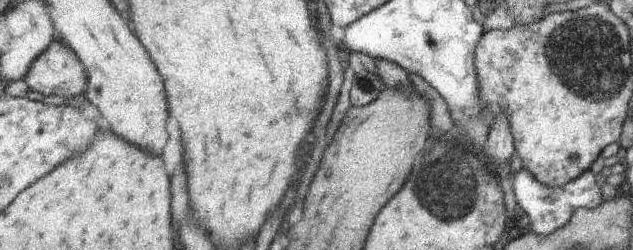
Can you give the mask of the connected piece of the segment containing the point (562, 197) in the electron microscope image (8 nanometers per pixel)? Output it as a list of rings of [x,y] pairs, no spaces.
[[[509,163],[495,166],[497,170],[494,170],[493,173],[499,180],[509,180],[515,202],[519,204],[521,210],[529,217],[528,230],[535,232],[535,234],[551,234],[551,232],[565,226],[565,223],[569,222],[570,216],[576,208],[593,209],[597,208],[602,202],[599,186],[595,182],[595,175],[590,170],[586,170],[579,178],[575,178],[575,180],[567,182],[563,186],[548,187],[537,182],[537,179],[533,178],[523,168],[518,172],[511,172]]]

